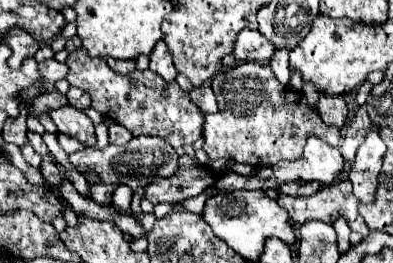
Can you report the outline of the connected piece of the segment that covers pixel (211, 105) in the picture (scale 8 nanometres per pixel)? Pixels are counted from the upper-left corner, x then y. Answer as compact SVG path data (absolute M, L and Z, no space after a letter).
M209 85L193 87L189 97L203 113L217 113L217 99L215 99L215 93L213 93L213 89Z

